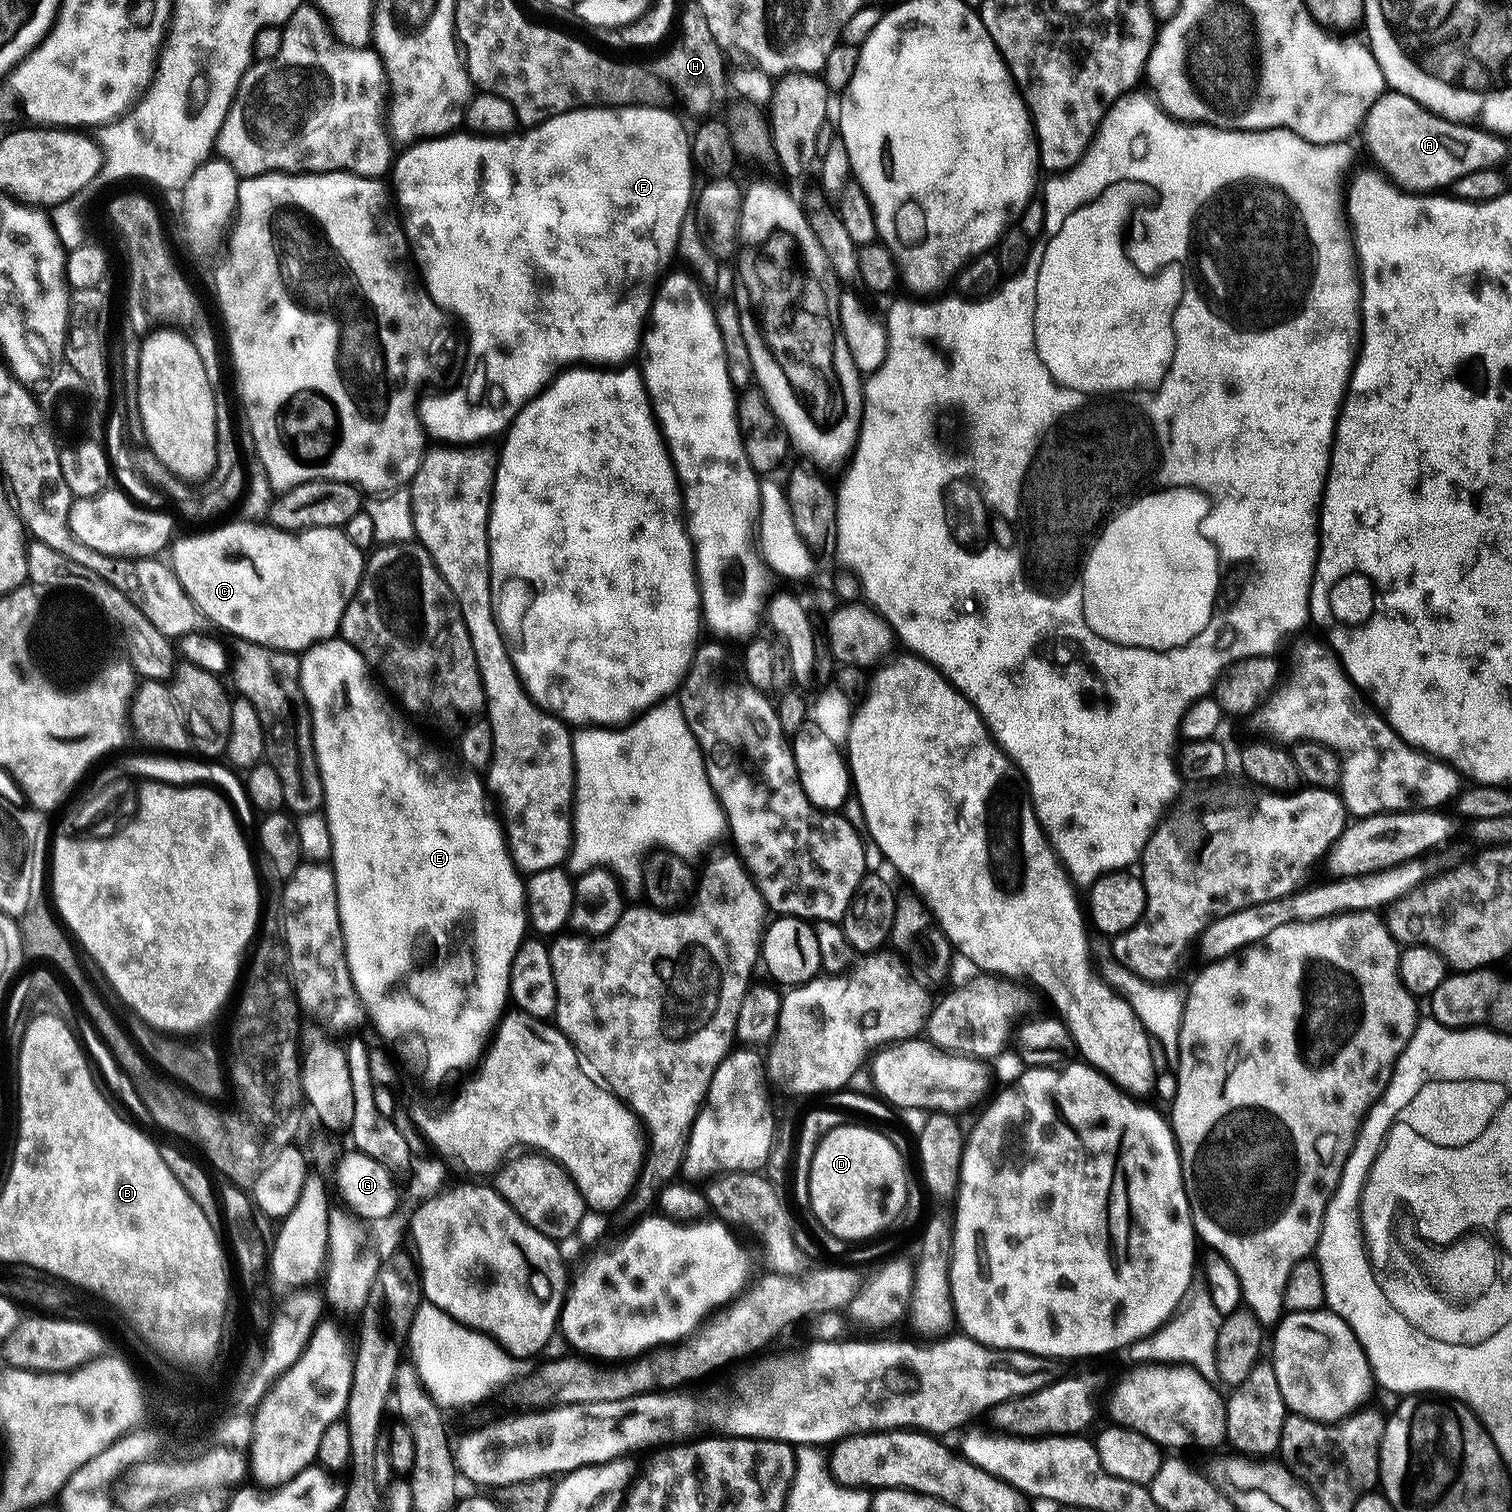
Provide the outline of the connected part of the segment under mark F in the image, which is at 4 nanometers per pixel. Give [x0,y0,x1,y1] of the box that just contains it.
[390,106,694,446]

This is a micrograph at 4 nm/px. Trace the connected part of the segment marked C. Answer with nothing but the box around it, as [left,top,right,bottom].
[170,520,366,654]

